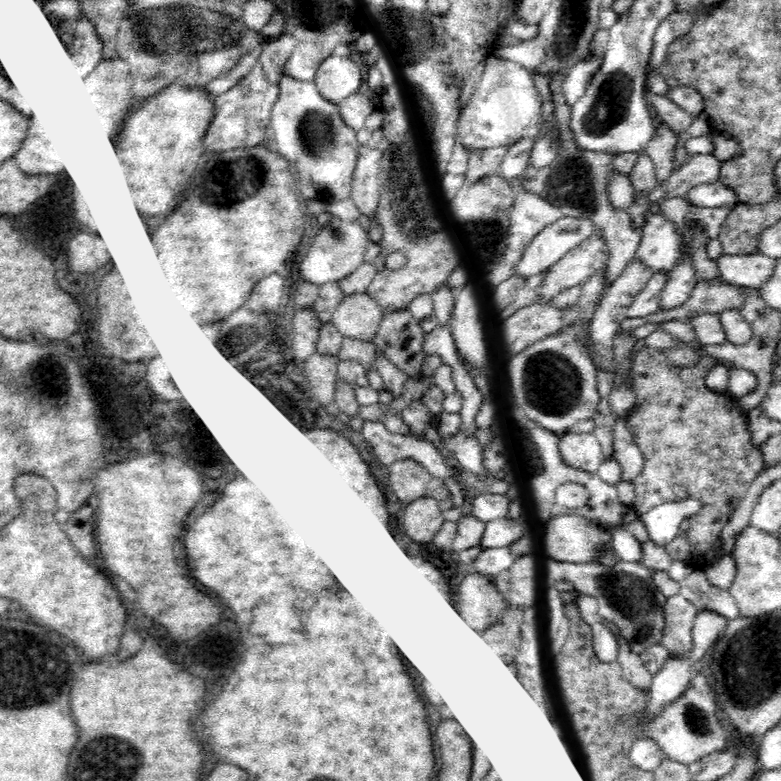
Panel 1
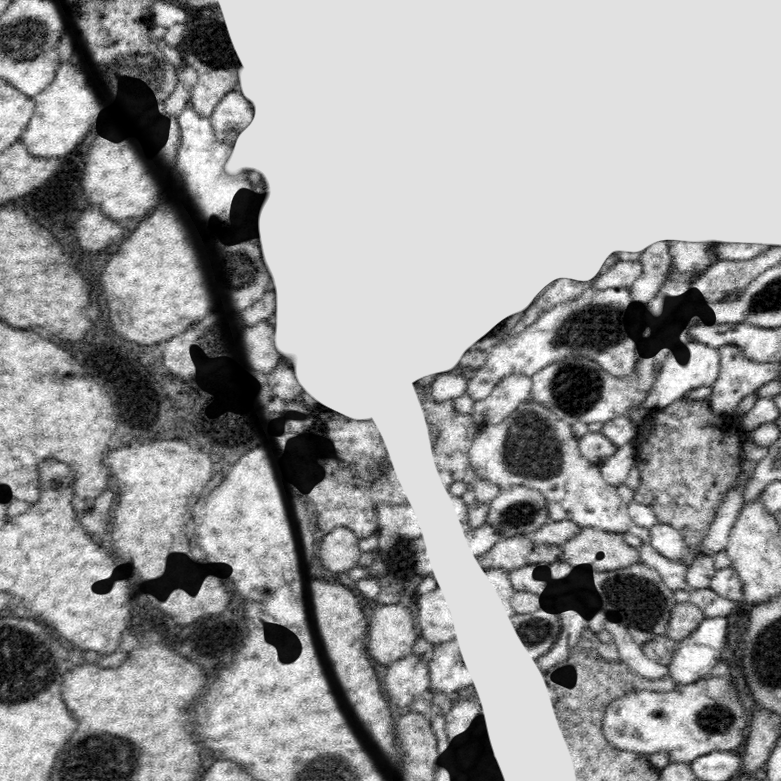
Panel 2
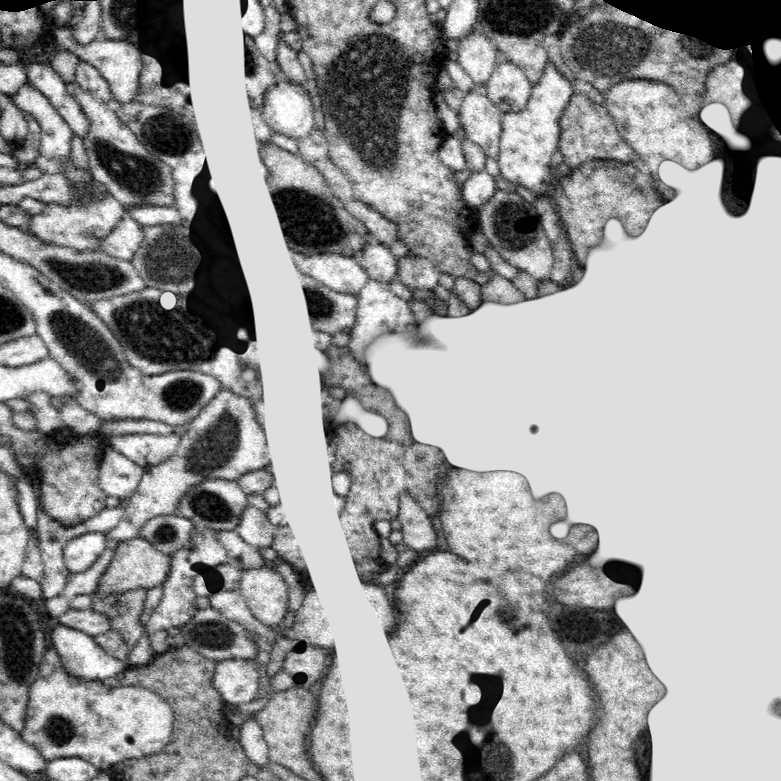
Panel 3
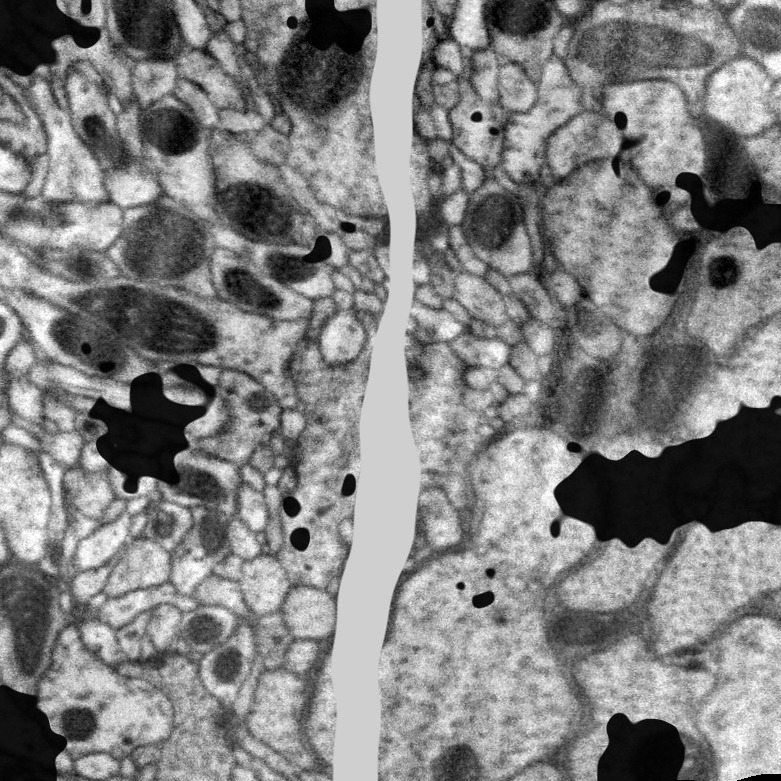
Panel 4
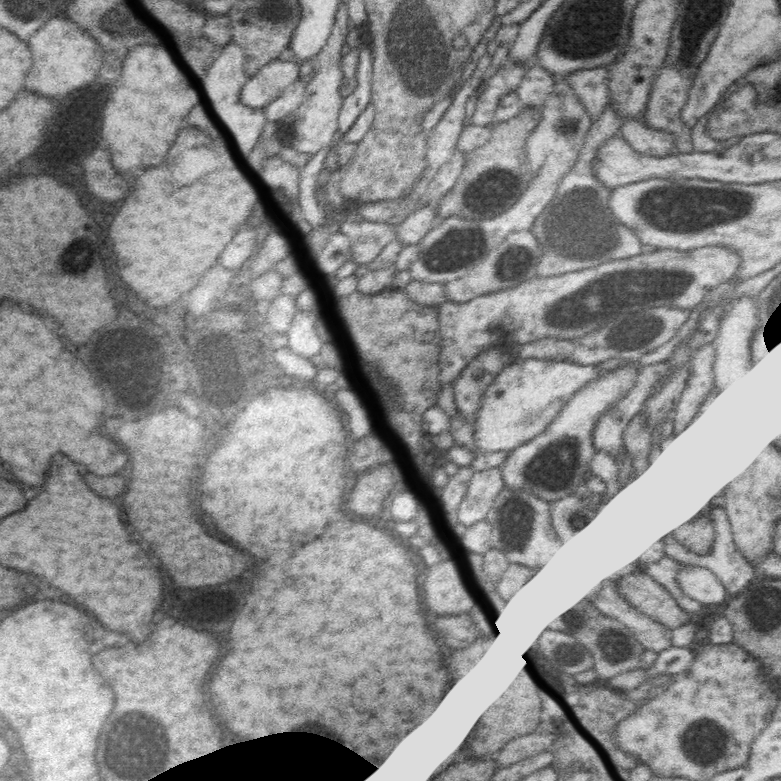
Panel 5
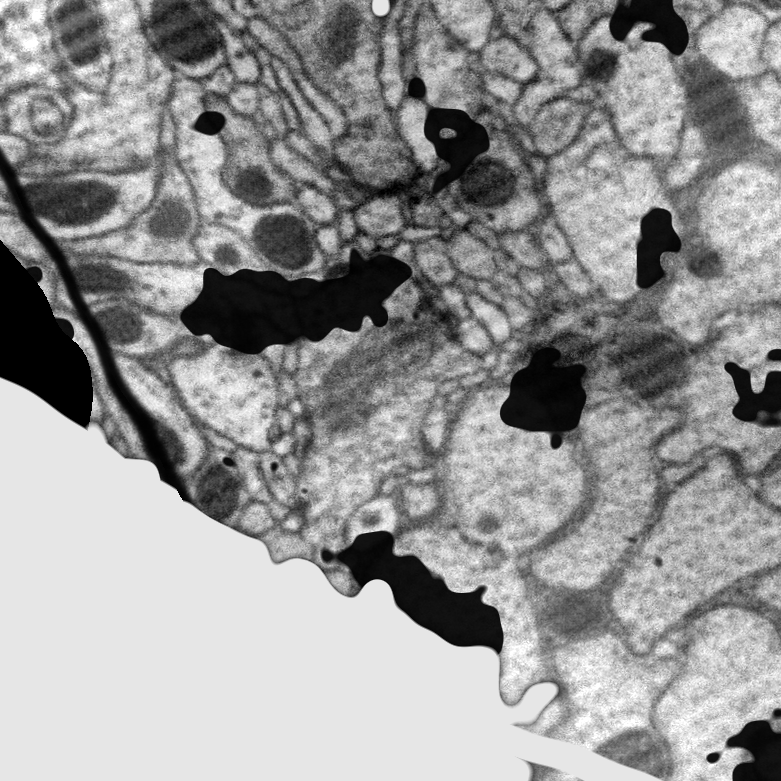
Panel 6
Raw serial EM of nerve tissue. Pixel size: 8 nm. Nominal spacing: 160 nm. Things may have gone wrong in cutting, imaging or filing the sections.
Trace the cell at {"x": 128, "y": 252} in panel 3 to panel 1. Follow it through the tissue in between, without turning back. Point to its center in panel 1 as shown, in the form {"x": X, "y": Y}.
{"x": 572, "y": 270}

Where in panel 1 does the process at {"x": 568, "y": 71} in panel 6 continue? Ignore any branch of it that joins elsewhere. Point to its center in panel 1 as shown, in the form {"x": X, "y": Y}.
{"x": 309, "y": 132}

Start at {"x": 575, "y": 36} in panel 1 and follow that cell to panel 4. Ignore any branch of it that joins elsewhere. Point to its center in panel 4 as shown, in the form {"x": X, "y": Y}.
{"x": 196, "y": 66}

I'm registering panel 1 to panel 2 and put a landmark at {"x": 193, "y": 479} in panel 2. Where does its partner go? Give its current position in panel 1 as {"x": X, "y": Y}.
{"x": 180, "y": 495}

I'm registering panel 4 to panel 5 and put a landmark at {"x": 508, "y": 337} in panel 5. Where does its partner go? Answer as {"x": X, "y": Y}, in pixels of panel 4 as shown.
{"x": 231, "y": 346}

